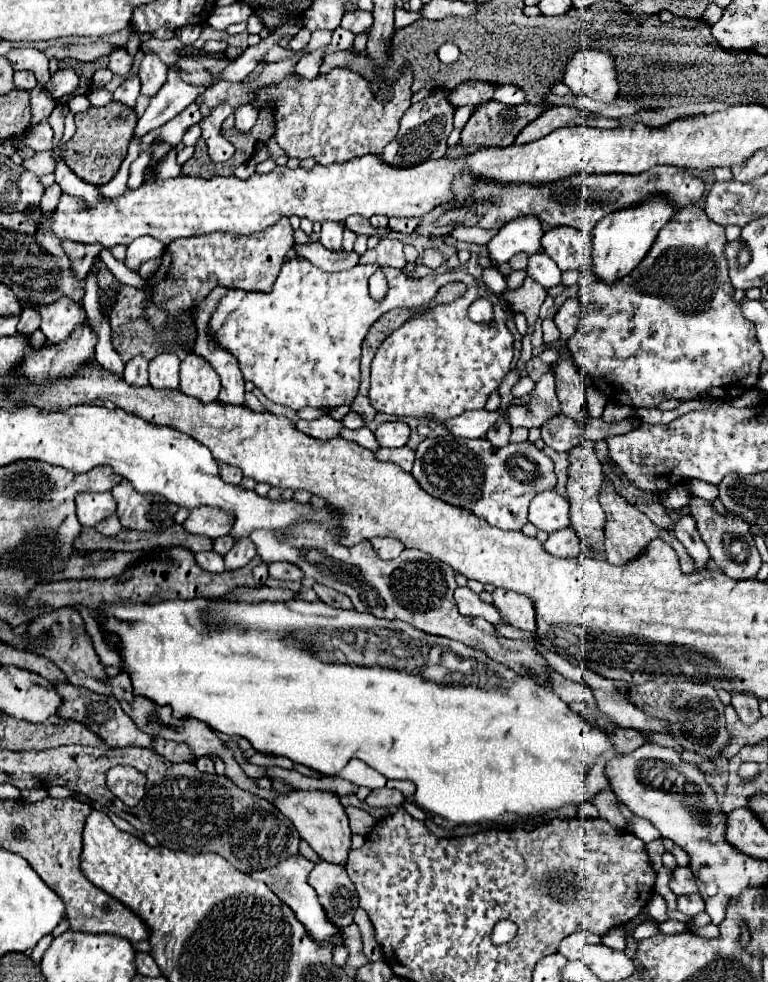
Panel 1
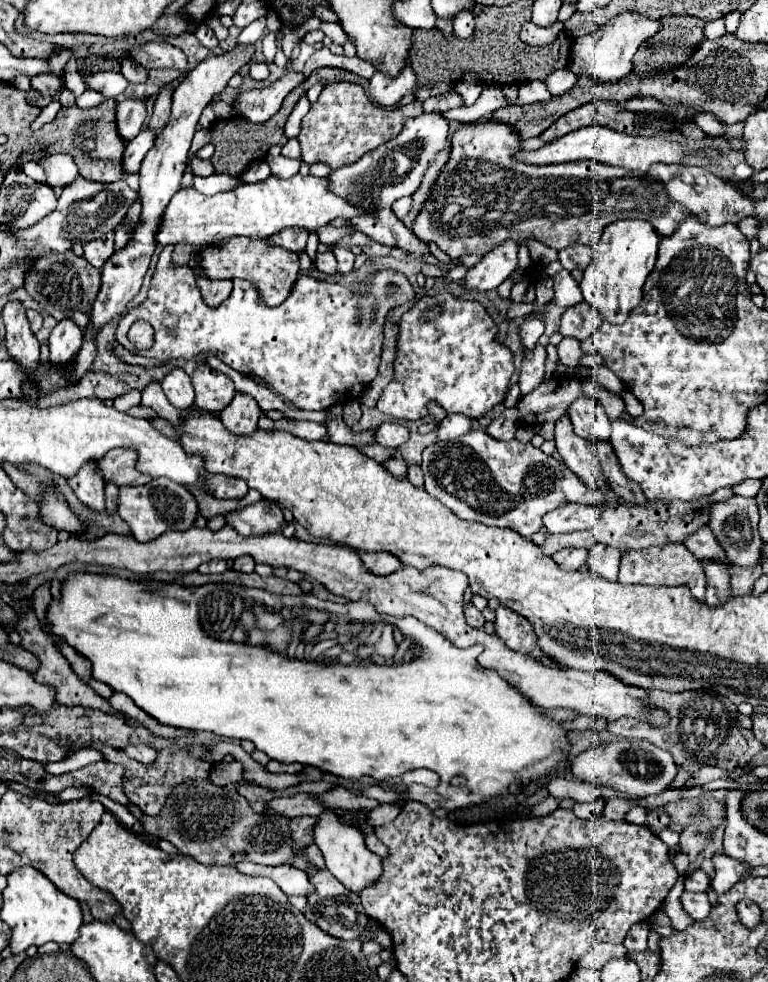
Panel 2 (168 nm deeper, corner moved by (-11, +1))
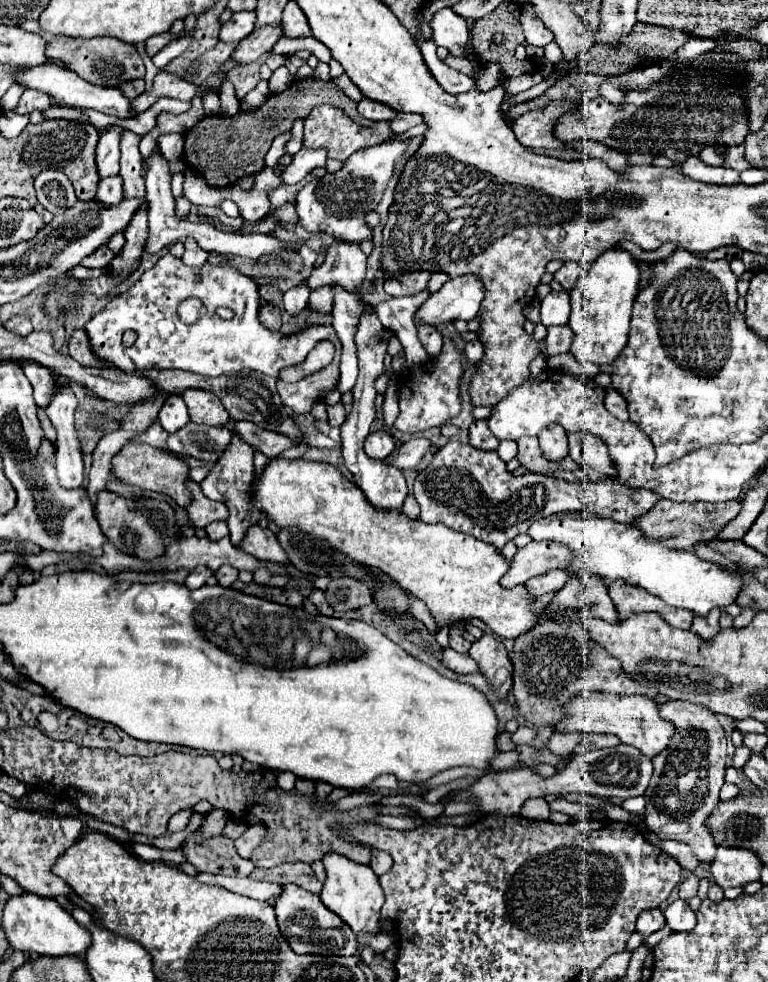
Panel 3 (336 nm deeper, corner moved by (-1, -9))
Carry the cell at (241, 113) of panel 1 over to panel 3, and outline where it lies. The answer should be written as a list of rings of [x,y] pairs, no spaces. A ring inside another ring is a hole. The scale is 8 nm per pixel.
[[[279,67],[277,71],[273,71],[273,77],[271,77],[271,83],[269,83],[269,91],[271,93],[281,93],[289,87],[289,83],[293,81],[291,73],[287,67]]]

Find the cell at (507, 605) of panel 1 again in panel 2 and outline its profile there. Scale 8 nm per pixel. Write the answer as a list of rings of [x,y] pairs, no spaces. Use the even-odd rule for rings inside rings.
[[[497,607],[497,635],[507,643],[507,647],[511,647],[513,651],[533,651],[537,647],[537,635],[535,629],[531,627],[531,623],[527,623],[527,619],[523,619],[521,615],[515,615],[515,611],[507,609],[507,607]]]

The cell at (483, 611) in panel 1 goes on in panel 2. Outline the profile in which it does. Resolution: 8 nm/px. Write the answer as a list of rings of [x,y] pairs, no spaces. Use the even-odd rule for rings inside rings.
[[[467,603],[465,605],[465,619],[471,627],[483,627],[485,625],[485,617],[483,613],[473,605],[473,603]]]

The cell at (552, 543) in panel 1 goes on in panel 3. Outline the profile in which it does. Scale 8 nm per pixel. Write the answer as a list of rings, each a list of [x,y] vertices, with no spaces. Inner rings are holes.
[[[553,569],[549,573],[543,573],[543,575],[529,579],[525,585],[527,585],[527,591],[537,599],[537,597],[543,597],[547,593],[555,593],[555,591],[563,589],[567,579],[569,577],[567,577],[565,569]]]

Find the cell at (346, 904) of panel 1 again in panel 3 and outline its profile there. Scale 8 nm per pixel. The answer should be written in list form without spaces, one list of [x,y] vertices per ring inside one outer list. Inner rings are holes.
[[[293,883],[283,885],[281,893],[277,895],[277,901],[273,905],[277,925],[281,933],[285,933],[285,939],[289,941],[291,949],[295,953],[309,953],[309,955],[357,955],[357,939],[353,931],[335,915],[331,913],[319,895],[313,895]]]

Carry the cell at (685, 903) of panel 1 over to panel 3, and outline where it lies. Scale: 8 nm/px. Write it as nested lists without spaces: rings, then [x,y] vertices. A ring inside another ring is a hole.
[[[681,899],[669,903],[669,907],[663,911],[663,915],[665,915],[665,921],[671,927],[671,931],[685,933],[685,931],[691,931],[695,927],[695,913]]]

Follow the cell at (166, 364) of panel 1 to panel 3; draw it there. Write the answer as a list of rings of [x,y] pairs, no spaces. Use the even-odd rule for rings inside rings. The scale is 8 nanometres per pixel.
[[[169,397],[159,411],[159,423],[167,433],[175,433],[189,423],[187,405],[181,397]]]

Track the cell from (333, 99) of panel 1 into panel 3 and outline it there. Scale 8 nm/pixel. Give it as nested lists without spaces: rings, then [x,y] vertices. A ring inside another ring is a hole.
[[[319,105],[311,111],[311,115],[305,119],[305,141],[303,147],[305,149],[319,149],[325,147],[327,155],[331,159],[337,161],[347,161],[349,155],[353,155],[359,149],[367,149],[371,145],[379,145],[383,141],[387,141],[391,137],[391,129],[389,129],[389,121],[377,121],[371,127],[361,127],[357,123],[353,123],[341,109],[333,107],[333,105]]]

